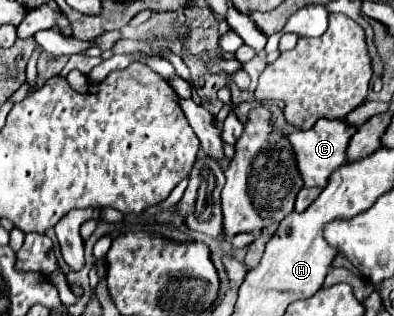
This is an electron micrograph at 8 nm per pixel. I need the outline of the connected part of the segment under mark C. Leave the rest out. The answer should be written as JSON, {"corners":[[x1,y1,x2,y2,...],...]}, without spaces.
{"corners":[[321,118,311,130,297,130,287,136,291,140,291,146,295,148,297,168,305,186,319,186,319,188,327,186,331,172,335,172,341,164,347,162,347,146,355,132,357,132,357,126,351,126,345,120]]}

